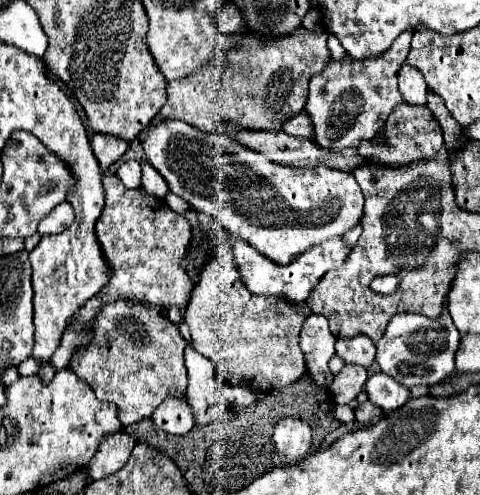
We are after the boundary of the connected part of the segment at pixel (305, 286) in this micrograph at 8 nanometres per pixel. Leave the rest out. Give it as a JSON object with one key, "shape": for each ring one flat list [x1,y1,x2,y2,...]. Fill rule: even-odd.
{"shape":[[227,233,227,239,229,239,229,245,233,247,233,255,237,259,239,273,241,273,241,279,243,279,245,287,251,293,257,293,257,295,279,295,279,297,285,297,291,303,303,303,309,297,309,293,315,289,315,285,319,283,319,279,327,271,337,269,337,265,343,265,345,259,351,253,351,245,347,245,343,237,335,237,335,239,329,239,325,243,319,243,315,247,307,249,293,263,289,263,289,265,283,267,283,265,273,263,271,259,267,259,259,251,251,249,249,243,243,243,241,239,231,237,231,233]]}

